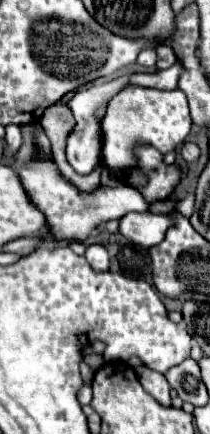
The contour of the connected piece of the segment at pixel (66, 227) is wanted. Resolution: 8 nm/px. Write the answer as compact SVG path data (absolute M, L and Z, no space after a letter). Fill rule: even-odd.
M40 130L38 134L38 146L46 148L46 154L42 154L40 162L30 164L30 166L22 166L18 168L18 174L22 174L24 180L24 189L28 192L30 200L42 208L46 212L48 218L48 226L52 228L52 236L56 240L86 240L88 234L92 230L96 230L102 222L108 220L118 220L122 218L126 212L146 212L150 208L150 202L142 196L142 192L138 192L132 186L114 186L114 188L100 188L96 194L78 194L68 182L62 180L58 166L52 160L52 152L50 152L50 142L46 138L46 134Z

